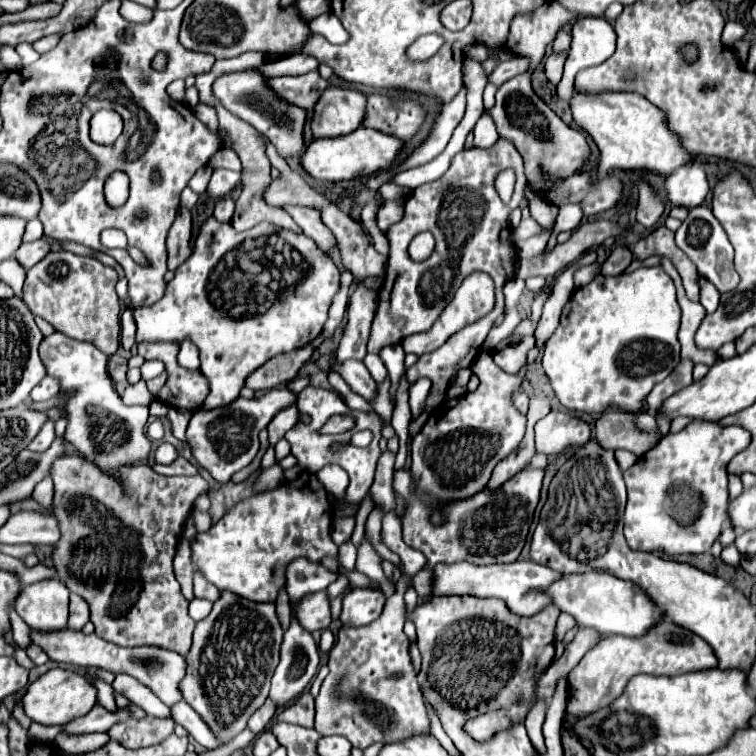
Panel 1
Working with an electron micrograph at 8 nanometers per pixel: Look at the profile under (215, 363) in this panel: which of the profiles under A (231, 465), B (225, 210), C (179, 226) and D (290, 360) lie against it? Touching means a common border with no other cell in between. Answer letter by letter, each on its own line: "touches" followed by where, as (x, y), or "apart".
A: touches (220, 406)
B: touches (220, 220)
C: touches (186, 258)
D: touches (272, 358)

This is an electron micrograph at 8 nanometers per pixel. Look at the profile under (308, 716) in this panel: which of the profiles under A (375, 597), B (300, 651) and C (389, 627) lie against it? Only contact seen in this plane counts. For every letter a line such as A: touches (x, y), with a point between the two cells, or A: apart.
A: apart
B: touches (293, 699)
C: touches (315, 712)

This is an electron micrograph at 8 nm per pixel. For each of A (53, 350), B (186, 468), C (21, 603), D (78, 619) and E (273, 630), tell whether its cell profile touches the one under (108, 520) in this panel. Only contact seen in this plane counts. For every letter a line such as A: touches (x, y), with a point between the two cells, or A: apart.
A: touches (110, 472)
B: touches (172, 476)
C: touches (64, 584)
D: touches (85, 600)
E: touches (192, 638)

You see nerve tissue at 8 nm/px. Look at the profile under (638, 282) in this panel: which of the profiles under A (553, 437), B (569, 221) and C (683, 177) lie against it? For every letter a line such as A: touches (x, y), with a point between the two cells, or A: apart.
A: touches (574, 412)
B: apart
C: apart

